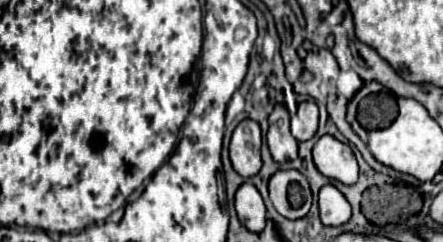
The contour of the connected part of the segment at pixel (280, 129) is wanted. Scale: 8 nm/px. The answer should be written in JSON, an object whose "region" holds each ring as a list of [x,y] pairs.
{"region":[[[275,105],[273,113],[269,115],[267,145],[273,161],[277,163],[297,159],[297,141],[289,131],[289,113],[285,105]]]}

